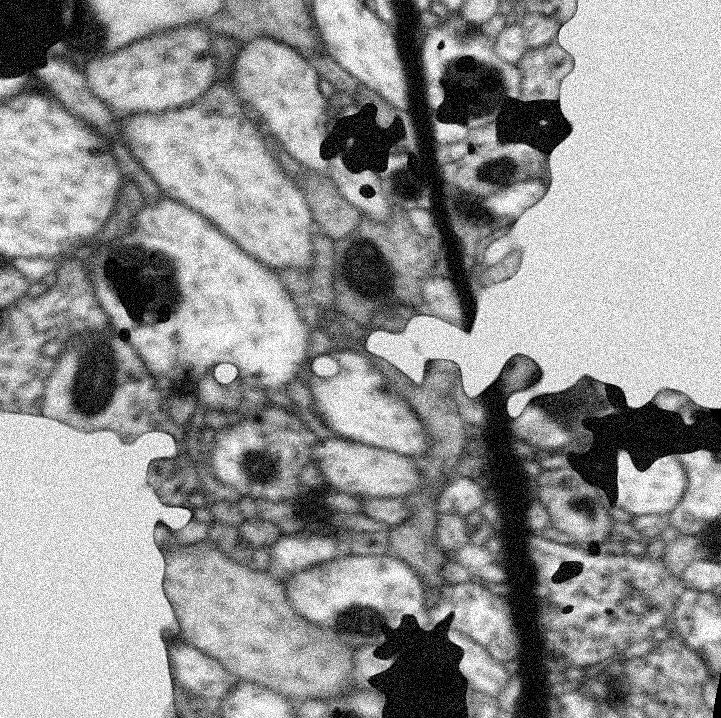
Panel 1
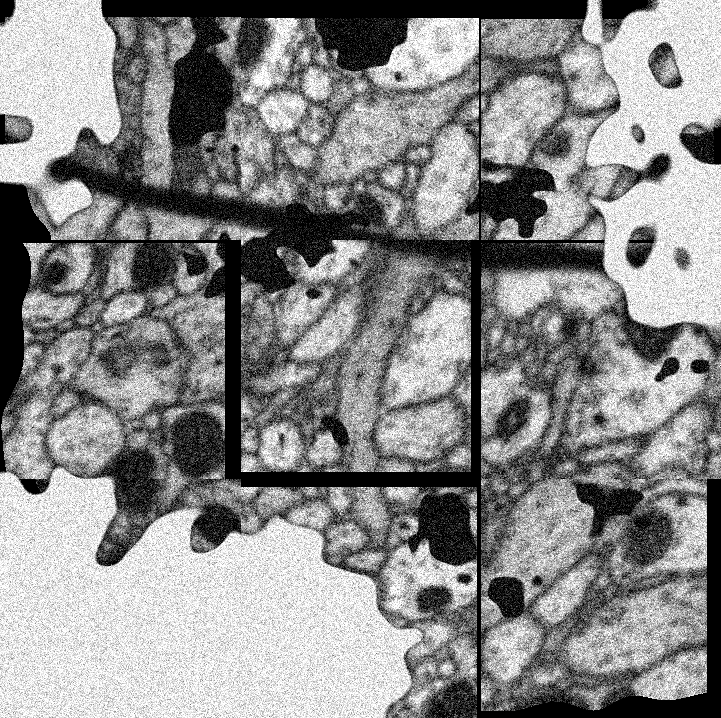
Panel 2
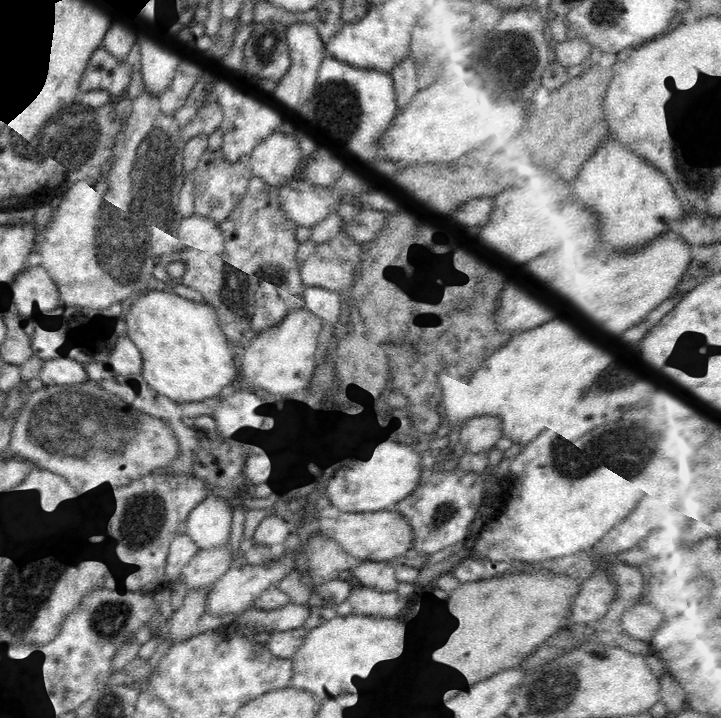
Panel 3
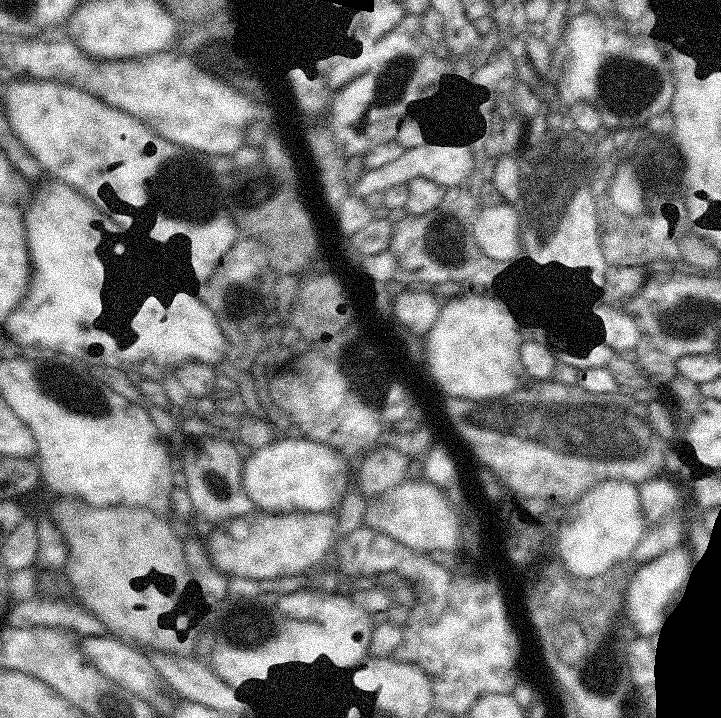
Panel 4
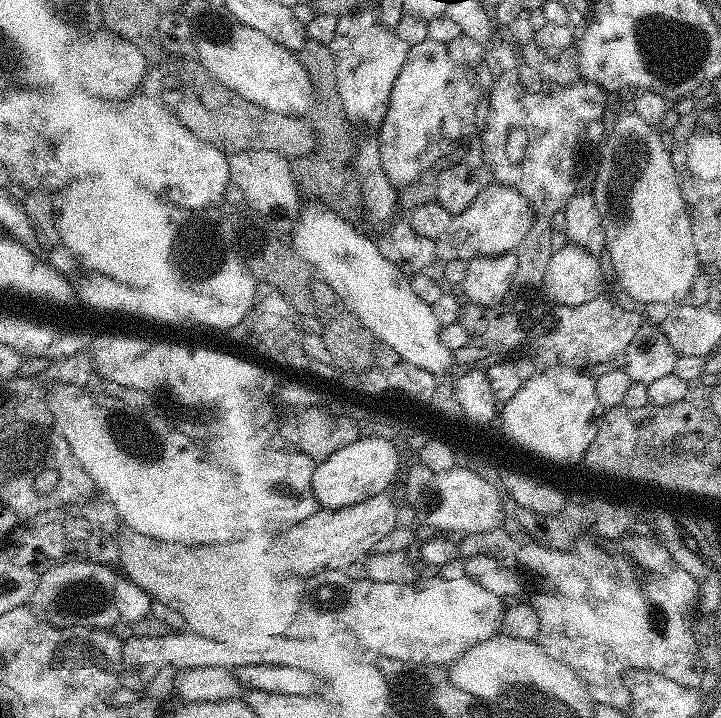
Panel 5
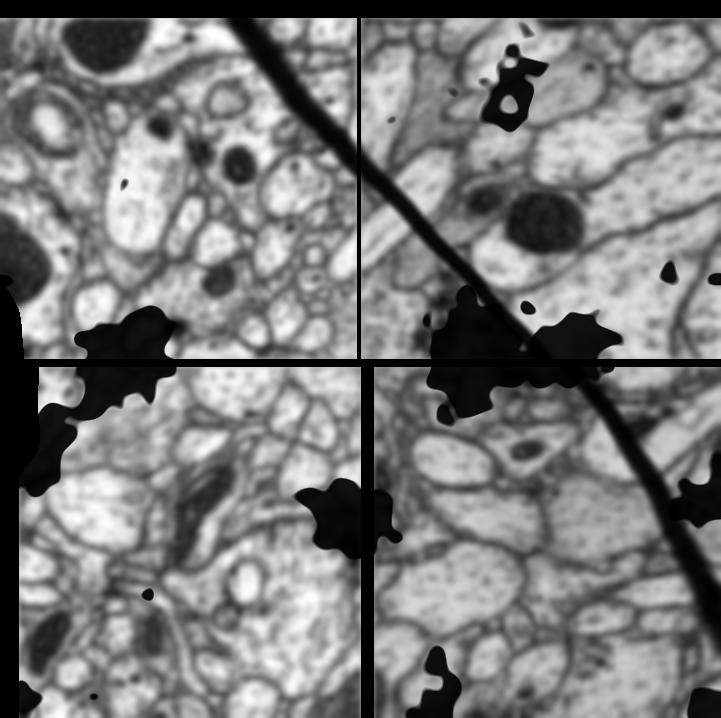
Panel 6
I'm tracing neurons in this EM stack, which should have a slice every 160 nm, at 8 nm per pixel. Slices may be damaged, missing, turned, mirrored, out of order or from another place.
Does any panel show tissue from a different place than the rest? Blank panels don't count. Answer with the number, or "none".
none

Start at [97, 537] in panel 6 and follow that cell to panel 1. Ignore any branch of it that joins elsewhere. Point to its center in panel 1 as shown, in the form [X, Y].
[640, 476]

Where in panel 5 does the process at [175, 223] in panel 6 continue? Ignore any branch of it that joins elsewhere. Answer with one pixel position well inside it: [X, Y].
[582, 223]

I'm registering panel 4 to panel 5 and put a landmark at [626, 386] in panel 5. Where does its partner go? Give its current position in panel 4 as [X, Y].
[547, 359]

